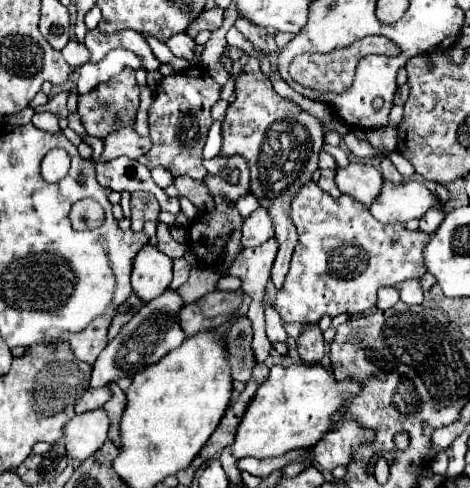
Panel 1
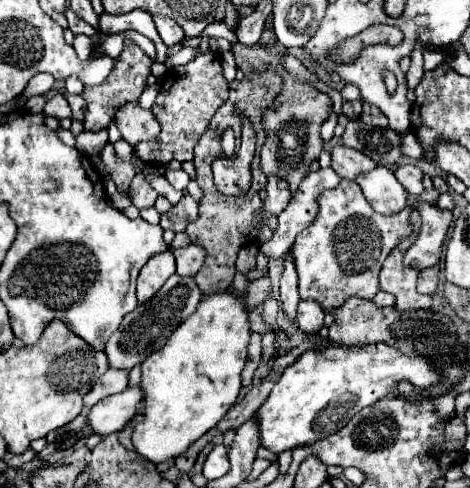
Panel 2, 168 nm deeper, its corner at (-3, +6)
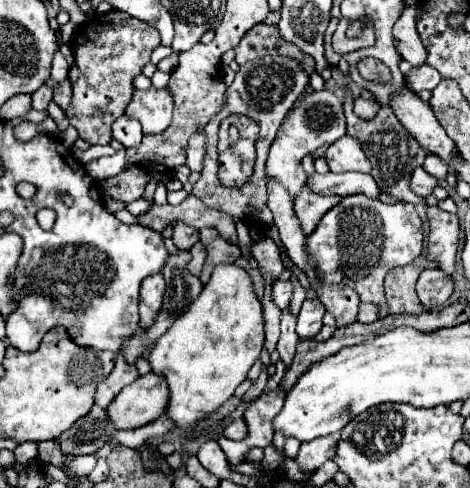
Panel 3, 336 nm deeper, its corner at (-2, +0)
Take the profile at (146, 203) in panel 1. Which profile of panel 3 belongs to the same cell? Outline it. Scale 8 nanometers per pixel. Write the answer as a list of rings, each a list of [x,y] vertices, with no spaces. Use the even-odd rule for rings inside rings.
[[[133,166],[133,168],[123,170],[121,174],[117,174],[113,178],[103,180],[101,186],[111,198],[129,204],[129,202],[139,200],[143,196],[149,178],[161,178],[161,176],[163,174],[159,174],[159,172],[147,172],[139,166]]]

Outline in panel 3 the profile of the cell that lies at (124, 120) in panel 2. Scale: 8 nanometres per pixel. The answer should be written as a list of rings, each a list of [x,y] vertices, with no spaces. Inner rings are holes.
[[[135,90],[129,106],[125,108],[125,116],[141,122],[143,134],[161,134],[171,124],[173,98],[167,90]]]

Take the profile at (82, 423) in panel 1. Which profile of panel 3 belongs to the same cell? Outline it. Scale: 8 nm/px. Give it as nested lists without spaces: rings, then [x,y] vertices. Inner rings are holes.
[[[149,372],[125,386],[111,406],[107,406],[107,414],[117,430],[133,430],[159,418],[167,400],[169,390],[165,386],[165,378]]]

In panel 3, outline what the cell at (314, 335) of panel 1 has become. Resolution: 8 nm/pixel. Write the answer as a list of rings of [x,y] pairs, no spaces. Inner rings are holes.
[[[305,299],[297,316],[297,334],[301,338],[313,338],[323,328],[323,317],[326,313],[325,306],[319,300]]]

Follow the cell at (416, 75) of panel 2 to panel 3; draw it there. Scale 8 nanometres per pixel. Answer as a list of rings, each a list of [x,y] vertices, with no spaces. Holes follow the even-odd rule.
[[[421,2],[407,6],[393,28],[393,36],[397,40],[397,50],[403,56],[403,60],[407,60],[411,66],[421,66],[421,64],[425,64],[425,58],[427,58],[425,46],[415,28],[421,12],[423,12]]]

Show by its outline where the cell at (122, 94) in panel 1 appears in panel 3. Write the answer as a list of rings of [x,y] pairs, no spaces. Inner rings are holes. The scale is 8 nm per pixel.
[[[119,10],[93,16],[77,28],[71,46],[81,74],[73,82],[73,100],[65,114],[83,140],[89,144],[111,142],[111,124],[123,116],[125,106],[135,92],[133,80],[141,74],[153,48],[159,46],[159,42],[159,32],[153,26]]]

